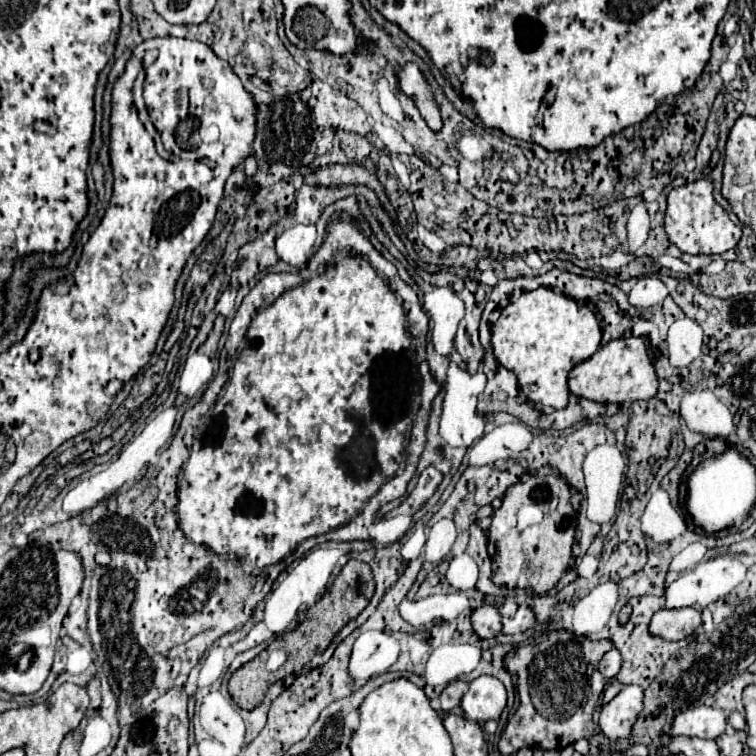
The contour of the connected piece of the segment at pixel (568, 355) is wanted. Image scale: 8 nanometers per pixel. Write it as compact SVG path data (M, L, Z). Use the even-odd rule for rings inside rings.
M545 286L523 292L519 300L511 302L491 326L491 346L497 362L517 374L521 390L527 392L525 386L529 382L537 382L537 394L527 392L527 398L555 410L567 406L569 370L591 358L600 344L601 327L589 306Z

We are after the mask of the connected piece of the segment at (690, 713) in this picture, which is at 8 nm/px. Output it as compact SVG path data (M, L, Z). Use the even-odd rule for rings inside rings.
M697 706L685 712L679 712L671 726L671 736L687 738L717 738L725 732L727 712L713 706Z

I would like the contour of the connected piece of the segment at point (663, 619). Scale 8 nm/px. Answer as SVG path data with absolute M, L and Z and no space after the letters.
M679 608L679 610L659 610L649 624L649 632L653 636L665 640L683 640L691 636L701 626L701 614L695 608Z

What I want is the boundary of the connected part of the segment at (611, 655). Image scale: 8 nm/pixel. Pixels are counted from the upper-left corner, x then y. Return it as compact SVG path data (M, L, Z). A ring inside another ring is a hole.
M611 648L611 650L601 658L601 662L599 662L599 672L601 672L607 680L611 680L611 678L617 676L619 670L621 670L621 654L619 654L617 648Z

